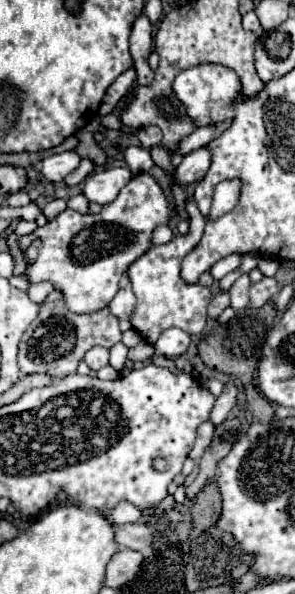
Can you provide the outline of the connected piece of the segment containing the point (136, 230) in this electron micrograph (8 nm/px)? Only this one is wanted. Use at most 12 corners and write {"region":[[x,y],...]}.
{"region":[[137,173],[99,215],[65,209],[21,237],[31,283],[99,311],[171,207]]}

